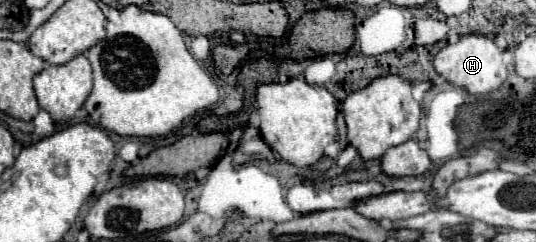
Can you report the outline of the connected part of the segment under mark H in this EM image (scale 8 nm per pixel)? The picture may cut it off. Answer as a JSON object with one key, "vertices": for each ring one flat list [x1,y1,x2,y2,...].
{"vertices":[[464,35,458,43,440,49,434,57,434,69,448,83,466,89,472,95,488,95,502,87,506,81,506,61,504,53,496,47,492,35]]}

